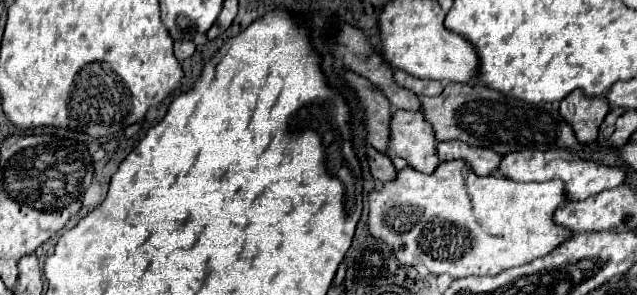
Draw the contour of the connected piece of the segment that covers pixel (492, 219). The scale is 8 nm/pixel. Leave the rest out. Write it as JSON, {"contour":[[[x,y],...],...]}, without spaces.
{"contour":[[[445,161],[445,163],[439,163],[439,167],[425,175],[425,173],[419,173],[415,171],[413,167],[405,167],[405,169],[399,169],[395,179],[393,181],[385,181],[383,187],[377,191],[369,191],[369,219],[367,219],[367,227],[369,227],[369,235],[373,235],[375,239],[381,239],[391,251],[393,255],[397,257],[399,263],[403,265],[425,265],[425,269],[433,275],[439,275],[439,273],[447,273],[451,275],[453,279],[459,279],[459,277],[469,277],[469,275],[497,275],[505,269],[511,269],[511,267],[517,267],[517,265],[523,265],[523,263],[529,263],[541,255],[547,255],[549,251],[553,251],[553,247],[559,247],[571,233],[563,231],[561,227],[557,227],[551,219],[553,211],[565,201],[563,197],[563,183],[561,181],[545,181],[545,183],[517,183],[517,181],[511,181],[511,179],[499,179],[499,175],[489,175],[489,177],[479,177],[475,175],[473,171],[469,171],[469,165],[463,163],[463,161]]]}

